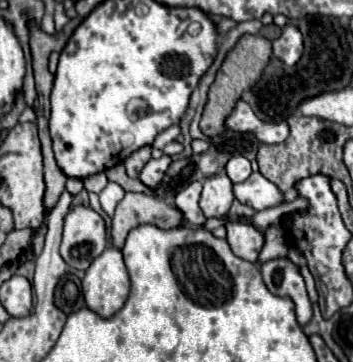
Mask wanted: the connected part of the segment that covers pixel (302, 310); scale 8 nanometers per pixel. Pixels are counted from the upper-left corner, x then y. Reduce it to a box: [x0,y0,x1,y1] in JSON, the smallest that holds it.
[261,260,311,326]

